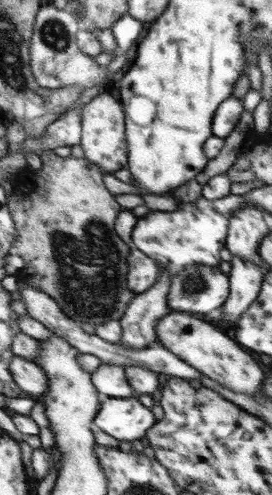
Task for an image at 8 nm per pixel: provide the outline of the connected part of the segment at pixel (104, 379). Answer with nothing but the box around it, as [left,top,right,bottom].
[92,364,136,397]

